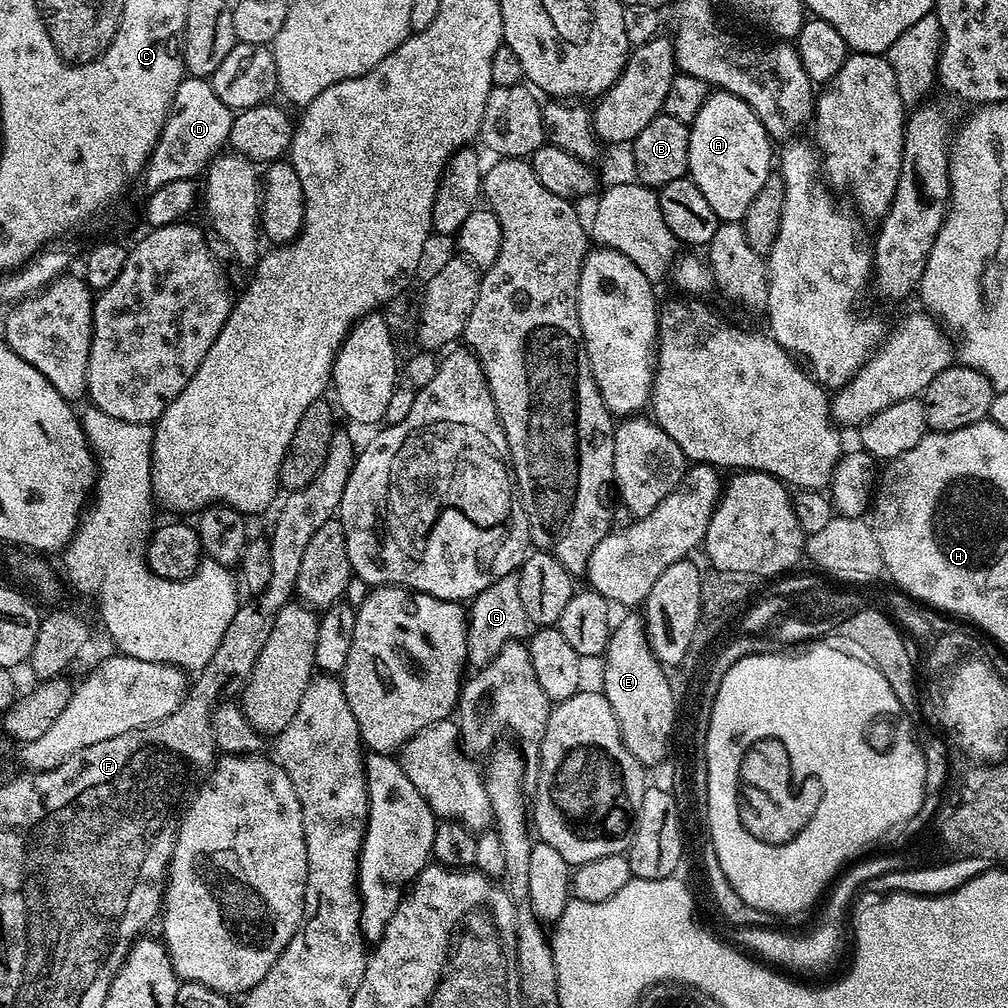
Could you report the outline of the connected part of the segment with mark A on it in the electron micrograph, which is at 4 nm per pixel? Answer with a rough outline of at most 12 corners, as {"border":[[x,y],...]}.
{"border":[[713,91],[688,129],[688,176],[743,221],[774,141],[742,98]]}

